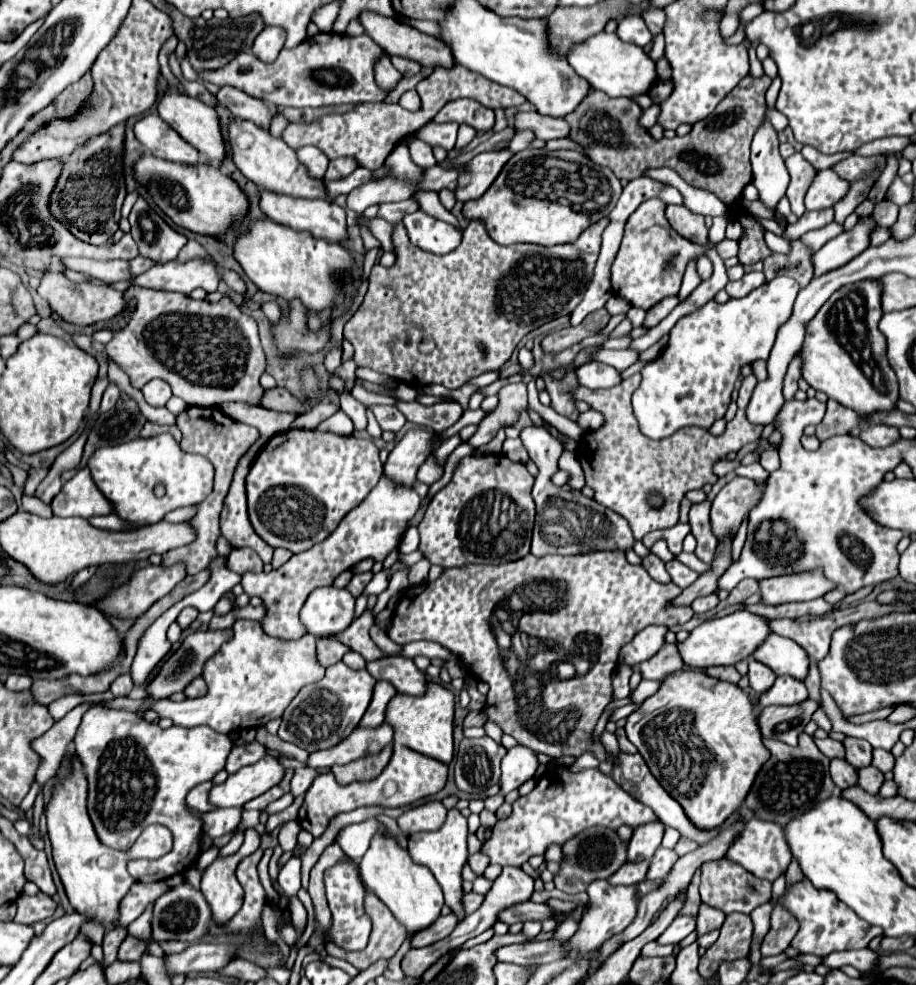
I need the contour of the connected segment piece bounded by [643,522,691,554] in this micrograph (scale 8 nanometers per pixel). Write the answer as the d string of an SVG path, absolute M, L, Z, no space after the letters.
M679 522L677 526L673 526L673 528L655 530L655 532L647 534L647 536L643 538L643 544L645 544L647 548L651 548L657 540L665 540L665 542L667 542L667 546L669 546L669 550L671 550L673 554L679 554L679 552L681 552L683 538L685 538L685 536L687 536L690 532L691 528L689 523Z

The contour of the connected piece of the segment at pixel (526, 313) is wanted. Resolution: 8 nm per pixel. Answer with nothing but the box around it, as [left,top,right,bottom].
[343,218,609,390]

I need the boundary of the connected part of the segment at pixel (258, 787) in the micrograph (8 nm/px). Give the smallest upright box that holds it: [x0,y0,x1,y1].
[209,756,283,808]

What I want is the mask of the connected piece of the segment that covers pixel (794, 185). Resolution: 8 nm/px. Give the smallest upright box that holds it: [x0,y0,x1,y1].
[785,152,817,216]

